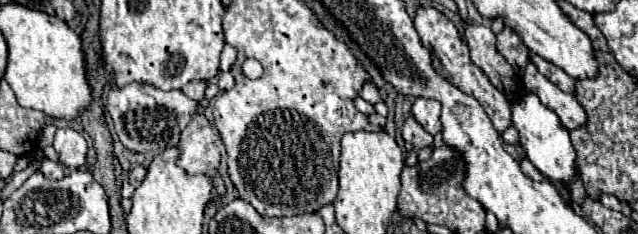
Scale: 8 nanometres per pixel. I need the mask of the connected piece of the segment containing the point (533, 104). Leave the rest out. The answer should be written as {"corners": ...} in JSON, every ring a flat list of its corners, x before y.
{"corners":[[523,88,523,94,511,102,511,124,519,132,519,142,527,154,527,158,533,162,533,166,551,182,565,182,577,174,575,170,575,150,569,140,569,130,561,124,559,116,541,104,537,94]]}

